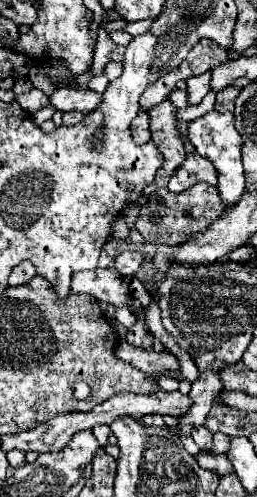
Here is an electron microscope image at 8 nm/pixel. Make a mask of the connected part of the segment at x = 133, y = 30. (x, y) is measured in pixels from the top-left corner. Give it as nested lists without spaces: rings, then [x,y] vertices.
[[[145,19],[145,21],[127,23],[127,25],[125,25],[125,31],[127,31],[127,33],[131,33],[131,35],[135,37],[135,35],[141,35],[141,33],[145,33],[145,31],[151,27],[151,23],[153,23],[153,19]]]

